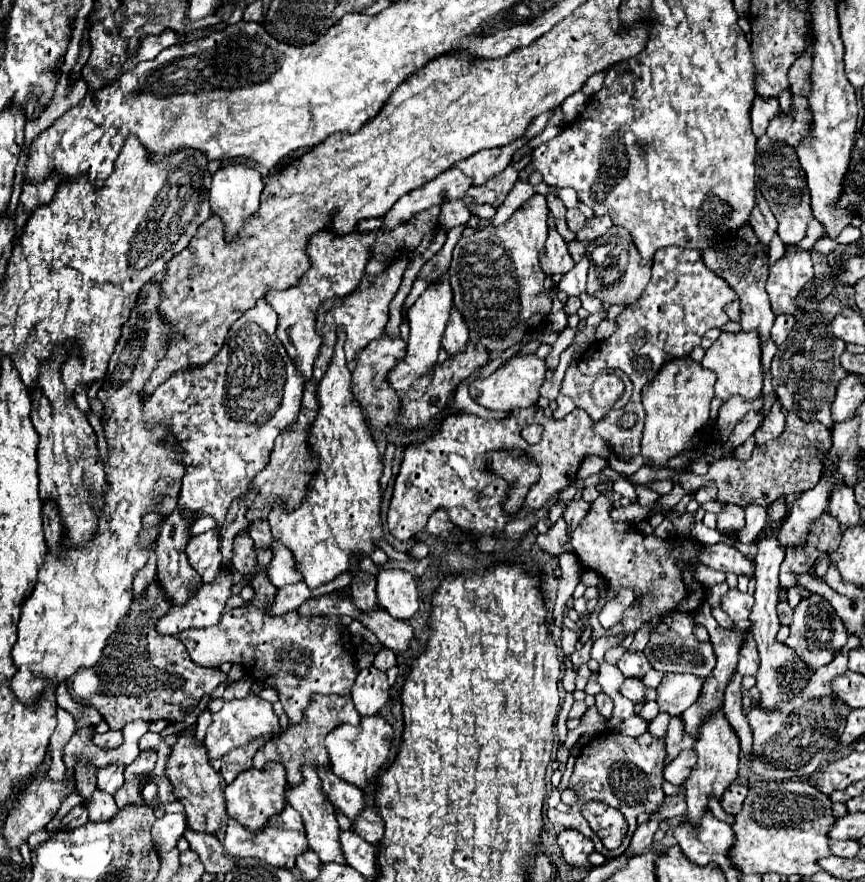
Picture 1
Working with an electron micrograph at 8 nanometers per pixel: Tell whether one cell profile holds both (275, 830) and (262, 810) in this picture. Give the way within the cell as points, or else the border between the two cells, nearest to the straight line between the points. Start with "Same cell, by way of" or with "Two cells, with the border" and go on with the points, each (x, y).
Two cells, with the border (229, 818), (235, 819), (249, 830), (257, 831), (263, 829), (265, 824), (268, 824), (268, 821), (274, 815), (280, 814), (287, 803)

